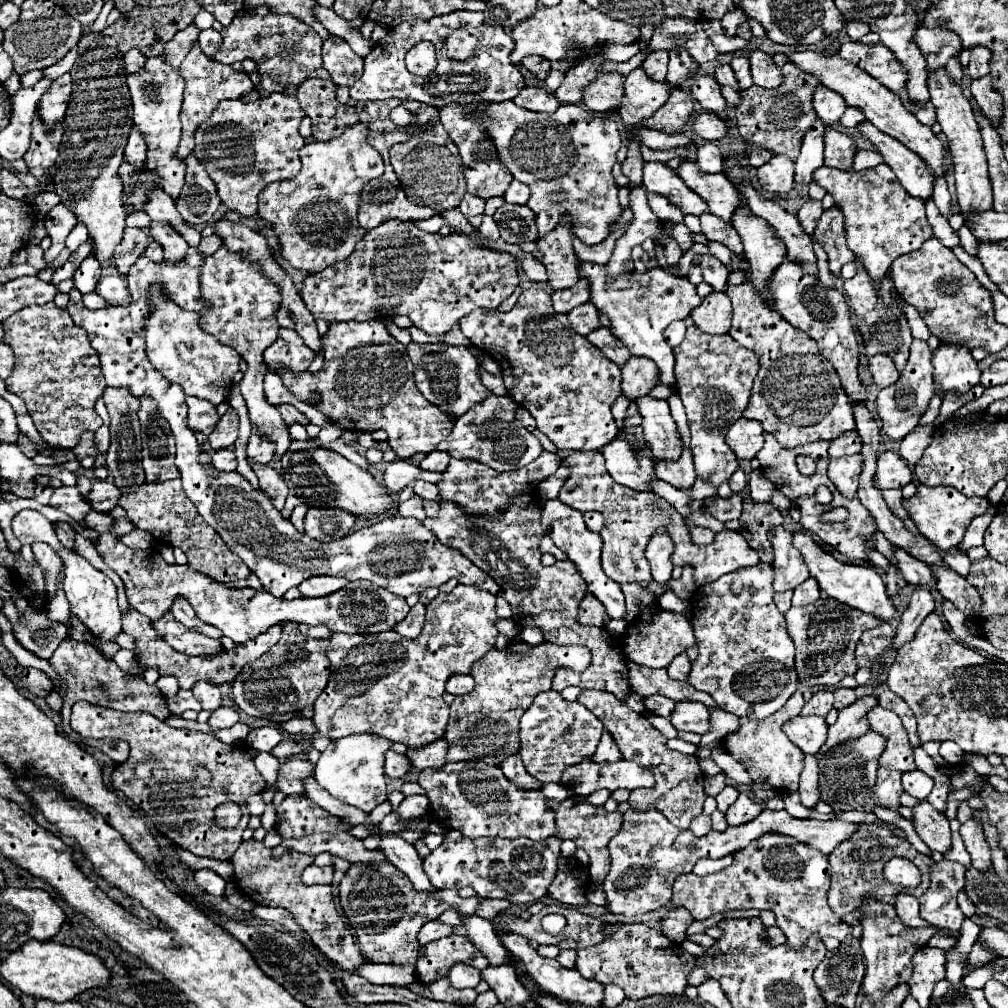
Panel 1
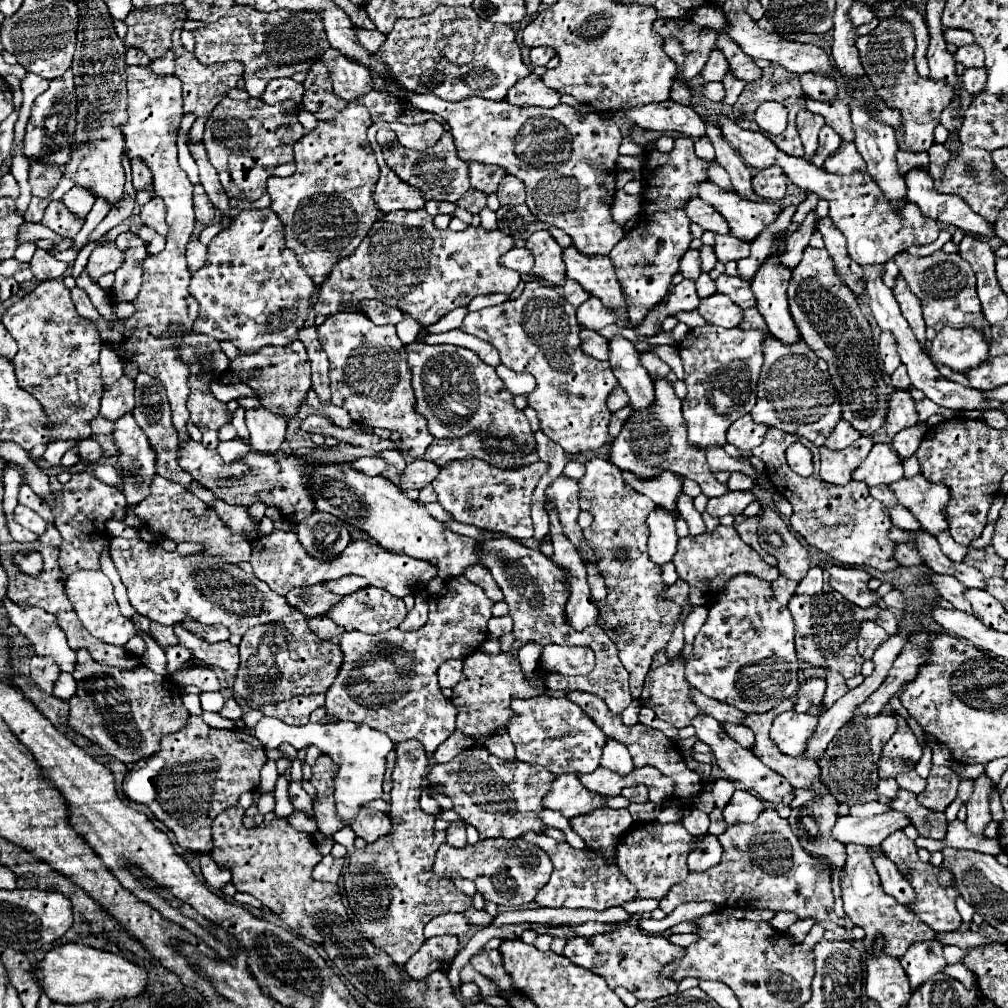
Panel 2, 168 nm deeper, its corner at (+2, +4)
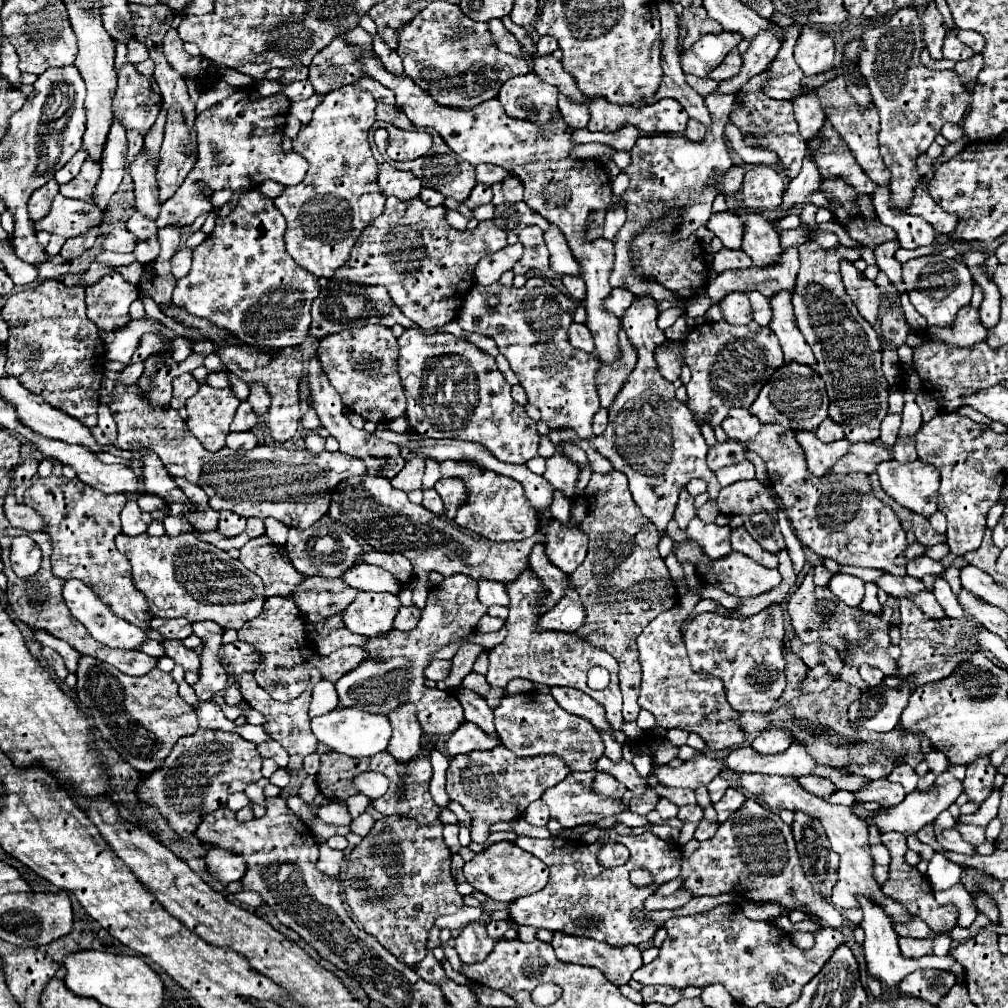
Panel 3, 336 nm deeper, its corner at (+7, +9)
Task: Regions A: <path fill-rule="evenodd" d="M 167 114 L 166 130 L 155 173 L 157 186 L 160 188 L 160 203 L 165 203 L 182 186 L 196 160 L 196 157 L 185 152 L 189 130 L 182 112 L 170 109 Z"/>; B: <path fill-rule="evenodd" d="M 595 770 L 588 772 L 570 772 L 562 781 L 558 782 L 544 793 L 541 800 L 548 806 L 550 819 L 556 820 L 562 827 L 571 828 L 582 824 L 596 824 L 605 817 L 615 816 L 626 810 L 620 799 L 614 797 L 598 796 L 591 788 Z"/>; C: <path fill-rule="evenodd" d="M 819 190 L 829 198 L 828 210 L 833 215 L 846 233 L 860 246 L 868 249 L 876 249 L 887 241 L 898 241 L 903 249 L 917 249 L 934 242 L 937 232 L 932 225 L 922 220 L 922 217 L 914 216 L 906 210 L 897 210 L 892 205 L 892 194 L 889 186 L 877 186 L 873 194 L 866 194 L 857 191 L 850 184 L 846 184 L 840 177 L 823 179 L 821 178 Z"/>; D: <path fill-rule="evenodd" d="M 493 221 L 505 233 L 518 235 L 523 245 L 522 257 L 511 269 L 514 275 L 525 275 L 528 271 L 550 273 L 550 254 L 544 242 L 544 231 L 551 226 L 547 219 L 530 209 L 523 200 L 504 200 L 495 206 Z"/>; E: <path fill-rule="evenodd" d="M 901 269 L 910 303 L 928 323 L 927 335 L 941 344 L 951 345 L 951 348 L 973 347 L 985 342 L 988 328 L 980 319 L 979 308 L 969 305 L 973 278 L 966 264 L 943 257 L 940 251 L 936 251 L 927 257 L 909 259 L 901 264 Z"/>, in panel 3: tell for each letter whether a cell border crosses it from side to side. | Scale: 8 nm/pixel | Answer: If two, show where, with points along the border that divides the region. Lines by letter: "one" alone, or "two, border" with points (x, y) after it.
A: one
B: one
C: two, border (873, 194), (872, 204), (877, 216), (897, 234), (897, 239)
D: two, border (543, 231), (537, 225), (528, 225), (518, 235)
E: two, border (968, 303), (955, 315), (949, 324), (928, 326)

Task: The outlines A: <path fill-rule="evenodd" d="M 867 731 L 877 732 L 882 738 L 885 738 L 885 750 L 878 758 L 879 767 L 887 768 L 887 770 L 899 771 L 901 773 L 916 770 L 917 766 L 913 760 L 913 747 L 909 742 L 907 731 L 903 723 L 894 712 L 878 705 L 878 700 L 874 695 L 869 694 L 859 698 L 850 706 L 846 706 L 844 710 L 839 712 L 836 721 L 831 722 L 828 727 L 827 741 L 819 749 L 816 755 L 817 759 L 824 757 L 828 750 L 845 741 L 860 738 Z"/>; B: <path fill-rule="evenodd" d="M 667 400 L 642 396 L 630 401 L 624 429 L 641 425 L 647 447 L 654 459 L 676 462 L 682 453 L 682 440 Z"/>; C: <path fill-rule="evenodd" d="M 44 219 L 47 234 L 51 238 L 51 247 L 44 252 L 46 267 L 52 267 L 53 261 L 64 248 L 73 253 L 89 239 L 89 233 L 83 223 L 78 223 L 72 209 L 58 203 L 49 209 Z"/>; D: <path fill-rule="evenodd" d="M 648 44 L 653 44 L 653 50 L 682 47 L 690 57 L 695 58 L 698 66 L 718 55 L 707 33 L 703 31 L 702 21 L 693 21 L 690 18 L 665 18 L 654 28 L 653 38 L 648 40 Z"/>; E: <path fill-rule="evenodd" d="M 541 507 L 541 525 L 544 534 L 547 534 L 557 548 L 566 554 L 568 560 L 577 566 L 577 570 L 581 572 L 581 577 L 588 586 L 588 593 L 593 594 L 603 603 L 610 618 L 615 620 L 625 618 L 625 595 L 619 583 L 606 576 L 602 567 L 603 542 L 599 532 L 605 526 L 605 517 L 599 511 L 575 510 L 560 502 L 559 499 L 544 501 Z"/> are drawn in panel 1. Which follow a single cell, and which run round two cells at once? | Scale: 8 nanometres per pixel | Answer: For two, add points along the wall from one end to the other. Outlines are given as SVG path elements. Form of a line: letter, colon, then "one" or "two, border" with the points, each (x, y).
A: two, border (878, 705), (873, 706), (866, 713), (870, 730)
B: two, border (633, 401), (637, 404), (637, 411), (641, 416), (640, 424)
C: two, border (78, 223), (65, 238), (66, 247)
D: one
E: two, border (582, 511), (584, 523), (598, 533)

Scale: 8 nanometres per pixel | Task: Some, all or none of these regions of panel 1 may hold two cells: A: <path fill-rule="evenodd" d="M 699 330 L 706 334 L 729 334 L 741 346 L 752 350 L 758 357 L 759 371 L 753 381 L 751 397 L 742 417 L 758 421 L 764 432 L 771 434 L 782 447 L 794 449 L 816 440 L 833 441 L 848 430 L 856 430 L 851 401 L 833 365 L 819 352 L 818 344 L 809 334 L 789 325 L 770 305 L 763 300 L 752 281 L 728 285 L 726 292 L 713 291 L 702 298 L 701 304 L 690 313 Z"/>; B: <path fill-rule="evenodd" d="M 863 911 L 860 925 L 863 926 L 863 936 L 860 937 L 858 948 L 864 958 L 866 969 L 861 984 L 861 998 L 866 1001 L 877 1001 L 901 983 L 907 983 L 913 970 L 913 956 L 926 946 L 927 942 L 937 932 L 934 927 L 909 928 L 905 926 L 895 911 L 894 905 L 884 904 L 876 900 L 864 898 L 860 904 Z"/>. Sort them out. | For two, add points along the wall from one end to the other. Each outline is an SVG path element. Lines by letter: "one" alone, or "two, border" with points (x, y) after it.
A: two, border (725, 292), (731, 304), (731, 323), (728, 333)
B: one

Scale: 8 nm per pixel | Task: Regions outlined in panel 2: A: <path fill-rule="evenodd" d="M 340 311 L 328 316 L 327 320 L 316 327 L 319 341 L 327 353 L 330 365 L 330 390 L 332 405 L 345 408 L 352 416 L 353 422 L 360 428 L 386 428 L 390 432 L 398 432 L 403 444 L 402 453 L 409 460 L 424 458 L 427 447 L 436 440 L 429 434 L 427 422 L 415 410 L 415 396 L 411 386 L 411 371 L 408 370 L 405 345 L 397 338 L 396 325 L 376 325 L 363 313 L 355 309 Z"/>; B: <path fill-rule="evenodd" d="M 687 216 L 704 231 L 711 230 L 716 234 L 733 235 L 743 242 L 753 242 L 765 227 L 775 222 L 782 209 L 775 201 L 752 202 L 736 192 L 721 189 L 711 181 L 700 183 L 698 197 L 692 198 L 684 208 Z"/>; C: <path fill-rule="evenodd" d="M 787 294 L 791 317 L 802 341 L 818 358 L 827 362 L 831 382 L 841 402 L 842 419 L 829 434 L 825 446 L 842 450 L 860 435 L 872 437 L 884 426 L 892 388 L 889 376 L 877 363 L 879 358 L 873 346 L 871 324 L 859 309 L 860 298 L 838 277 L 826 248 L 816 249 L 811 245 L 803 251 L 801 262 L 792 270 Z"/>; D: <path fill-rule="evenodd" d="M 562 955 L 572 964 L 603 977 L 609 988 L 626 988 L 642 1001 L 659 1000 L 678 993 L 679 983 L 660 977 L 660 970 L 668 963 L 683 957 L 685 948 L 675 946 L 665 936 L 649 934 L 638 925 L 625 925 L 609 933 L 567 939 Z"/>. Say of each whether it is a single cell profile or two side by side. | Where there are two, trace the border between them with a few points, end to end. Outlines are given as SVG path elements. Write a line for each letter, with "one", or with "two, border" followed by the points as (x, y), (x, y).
A: one
B: two, border (698, 197), (704, 199), (721, 214), (728, 225), (730, 234)
C: two, border (842, 419), (846, 419), (859, 435)
D: one

